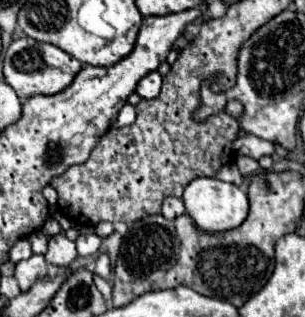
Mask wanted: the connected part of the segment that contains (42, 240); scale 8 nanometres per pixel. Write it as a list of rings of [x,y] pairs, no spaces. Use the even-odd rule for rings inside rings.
[[[41,230],[33,232],[33,234],[29,236],[29,240],[31,240],[31,244],[33,244],[33,252],[35,252],[35,254],[45,254],[45,252],[47,252],[47,236],[45,236]]]

